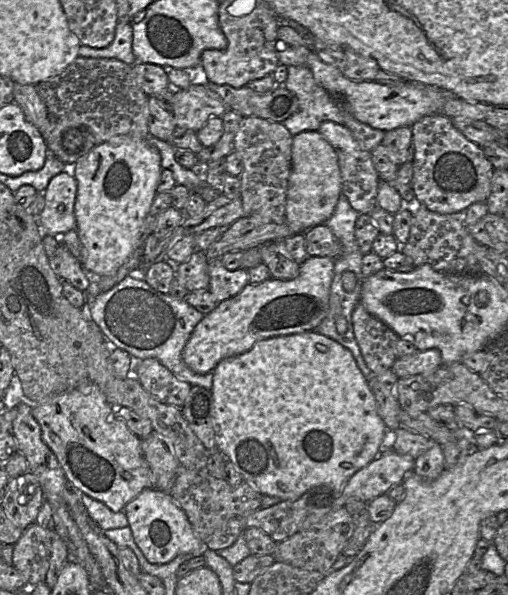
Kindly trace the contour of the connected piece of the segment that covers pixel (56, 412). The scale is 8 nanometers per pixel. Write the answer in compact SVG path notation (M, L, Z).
M86 381L71 391L36 404L32 407L32 414L41 427L43 441L56 456L72 488L104 503L114 512L120 512L128 502L153 485L152 473L142 451L142 440L116 416L116 410L95 383Z

